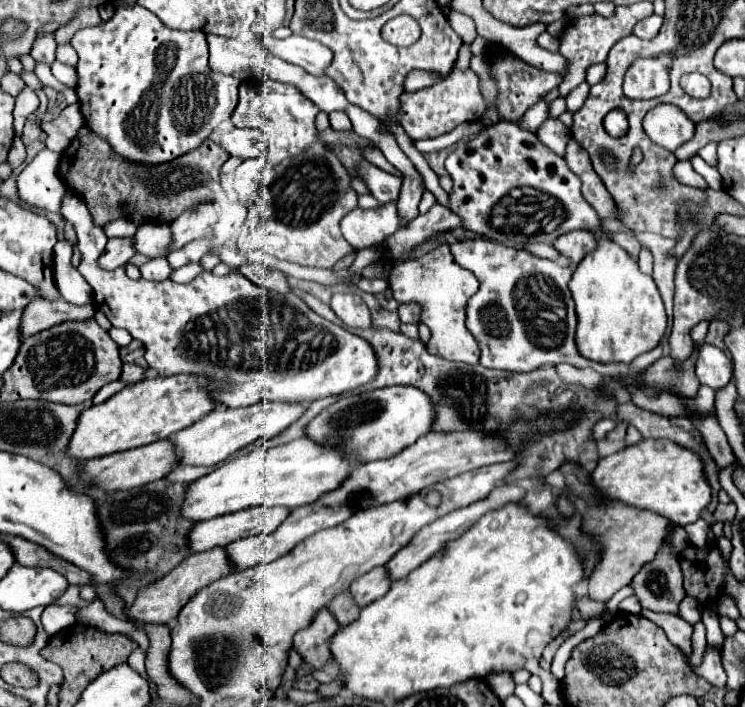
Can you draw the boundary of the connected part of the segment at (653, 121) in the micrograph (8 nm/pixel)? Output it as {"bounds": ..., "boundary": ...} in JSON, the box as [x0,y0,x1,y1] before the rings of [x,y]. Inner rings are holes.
{"bounds":[643,105,695,153],"boundary":[[[659,105],[651,109],[645,115],[643,127],[655,145],[665,147],[671,153],[695,135],[695,123],[673,105]]]}

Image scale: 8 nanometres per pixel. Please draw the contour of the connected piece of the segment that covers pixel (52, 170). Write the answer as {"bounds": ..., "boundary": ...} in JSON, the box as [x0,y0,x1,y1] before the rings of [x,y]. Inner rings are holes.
{"bounds":[17,149,65,213],"boundary":[[[43,149],[17,177],[19,199],[29,207],[61,213],[65,185],[57,177],[57,163],[61,155]]]}

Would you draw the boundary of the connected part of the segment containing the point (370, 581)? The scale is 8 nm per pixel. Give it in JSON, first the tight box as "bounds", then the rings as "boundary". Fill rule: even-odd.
{"bounds":[351,565,393,607],"boundary":[[[381,565],[381,567],[375,567],[371,573],[365,573],[363,577],[359,577],[359,581],[355,581],[355,585],[351,585],[351,593],[355,593],[359,607],[365,607],[367,603],[383,597],[389,591],[391,583],[393,581],[391,581],[387,567]]]}

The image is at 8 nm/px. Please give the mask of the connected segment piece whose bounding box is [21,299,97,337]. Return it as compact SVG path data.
M35 299L29 301L29 305L23 309L23 317L21 317L21 335L35 335L43 329L49 329L53 325L59 325L63 321L83 321L95 315L95 305L85 305L85 307L77 307L71 305L63 299L59 301L43 301L43 299Z

